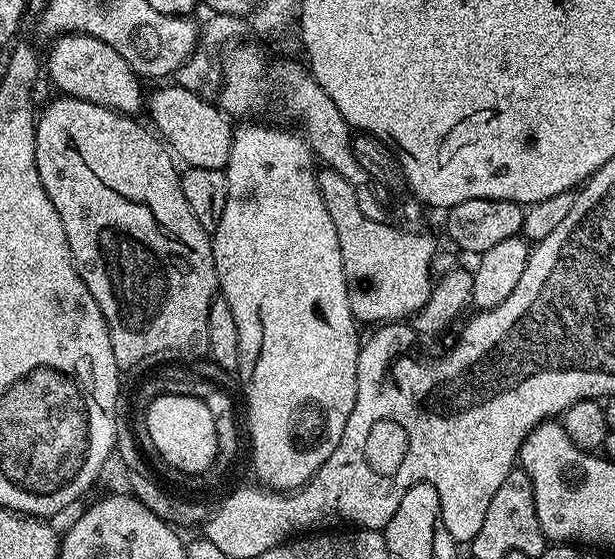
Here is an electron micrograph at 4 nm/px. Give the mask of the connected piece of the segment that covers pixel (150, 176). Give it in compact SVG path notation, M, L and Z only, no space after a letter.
M60 95L57 98L57 101L50 102L45 109L41 108L36 119L38 175L42 179L42 187L46 187L46 195L50 195L50 203L54 203L54 211L58 211L58 219L62 219L62 227L66 230L66 243L70 243L78 275L82 283L86 283L90 295L94 295L94 303L98 303L106 319L110 331L110 347L114 347L116 366L122 371L128 371L135 365L150 360L151 357L184 359L180 357L201 356L203 358L208 348L206 315L210 315L210 303L218 293L212 238L209 230L204 229L202 223L198 223L198 219L194 219L194 211L190 211L190 203L186 203L186 195L182 195L181 170L176 169L177 162L173 154L147 124L139 125L135 116L115 113L112 109L102 107L98 103L90 103L86 99L67 95Z

